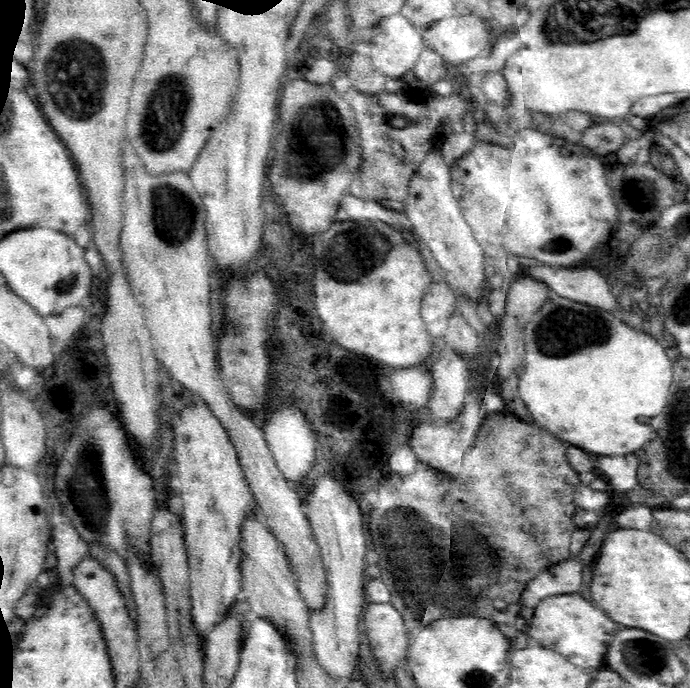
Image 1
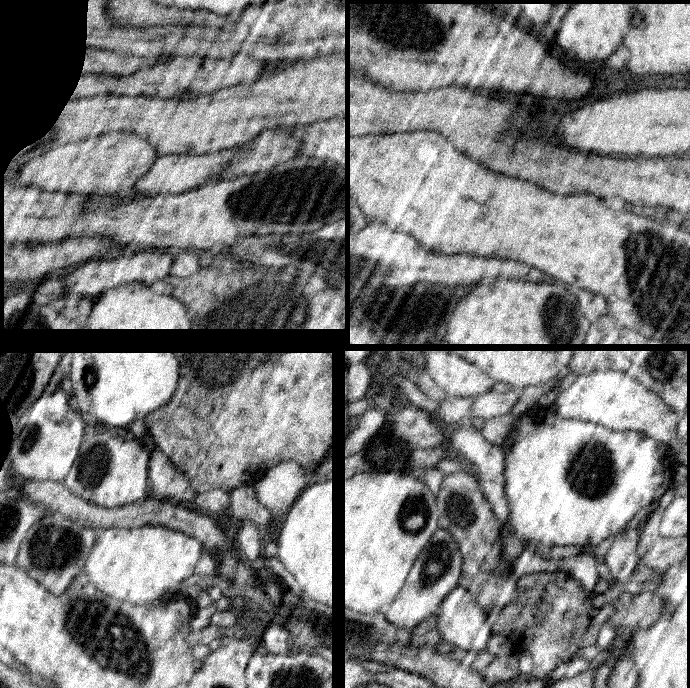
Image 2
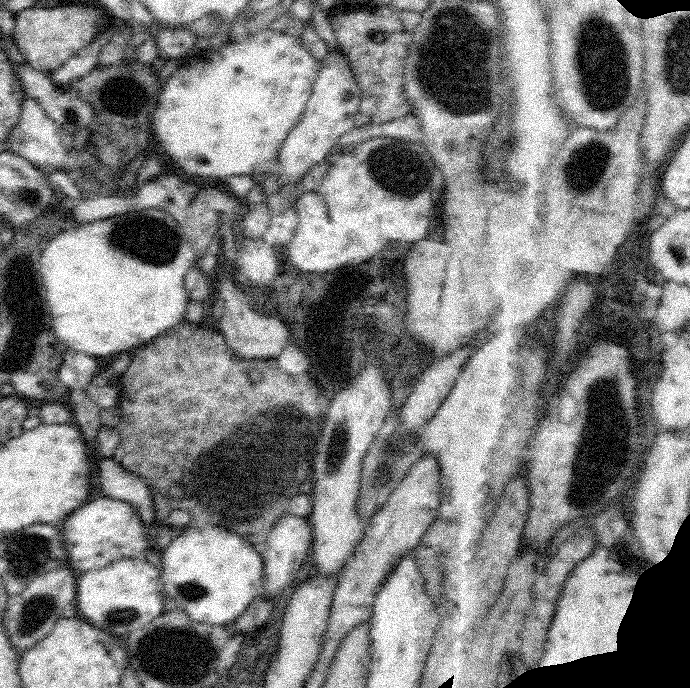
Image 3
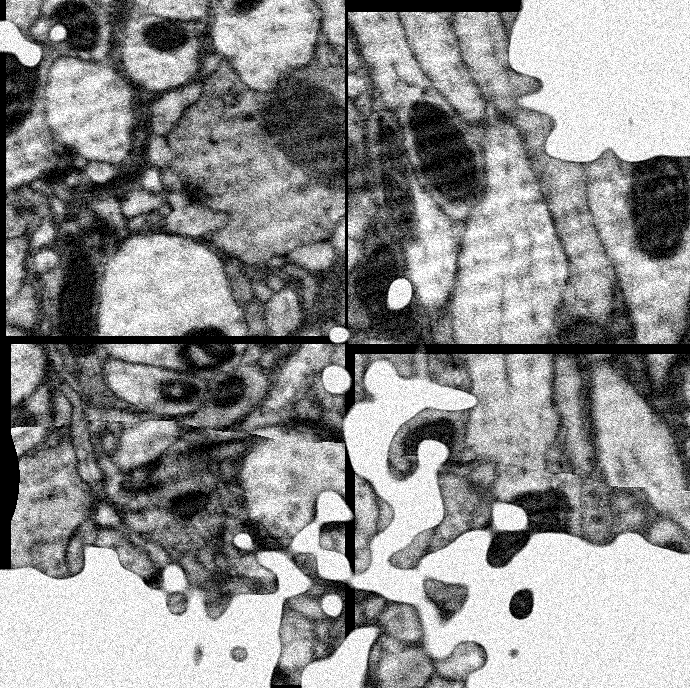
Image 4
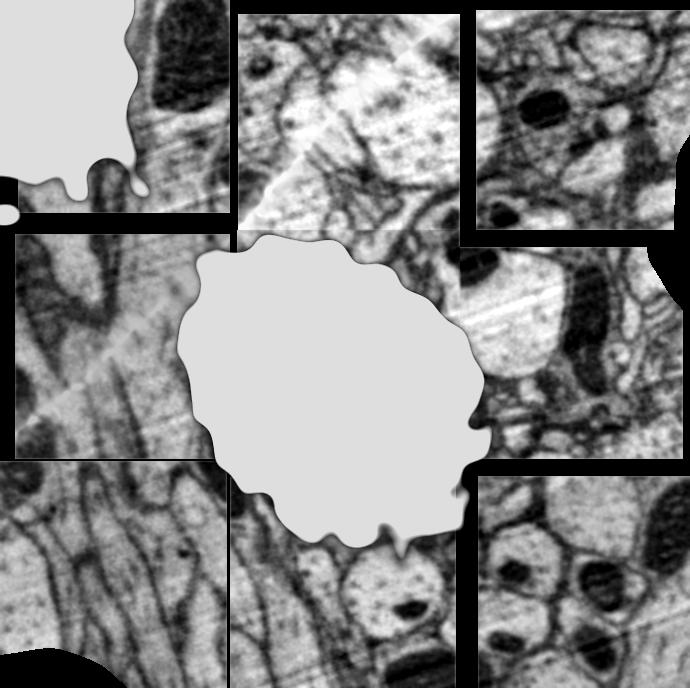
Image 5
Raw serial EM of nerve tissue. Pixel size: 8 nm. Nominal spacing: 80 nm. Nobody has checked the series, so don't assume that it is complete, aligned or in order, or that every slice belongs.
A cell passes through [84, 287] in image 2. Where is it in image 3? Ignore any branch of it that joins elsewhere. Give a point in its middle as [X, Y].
[285, 544]

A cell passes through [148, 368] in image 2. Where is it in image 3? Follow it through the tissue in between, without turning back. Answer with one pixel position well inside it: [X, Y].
[213, 576]

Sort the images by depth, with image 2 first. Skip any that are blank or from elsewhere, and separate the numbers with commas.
2, 4, 5, 3, 1

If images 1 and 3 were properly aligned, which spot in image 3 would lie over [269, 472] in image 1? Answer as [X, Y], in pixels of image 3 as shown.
[424, 396]

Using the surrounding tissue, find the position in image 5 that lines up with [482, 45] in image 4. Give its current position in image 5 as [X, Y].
[176, 560]

